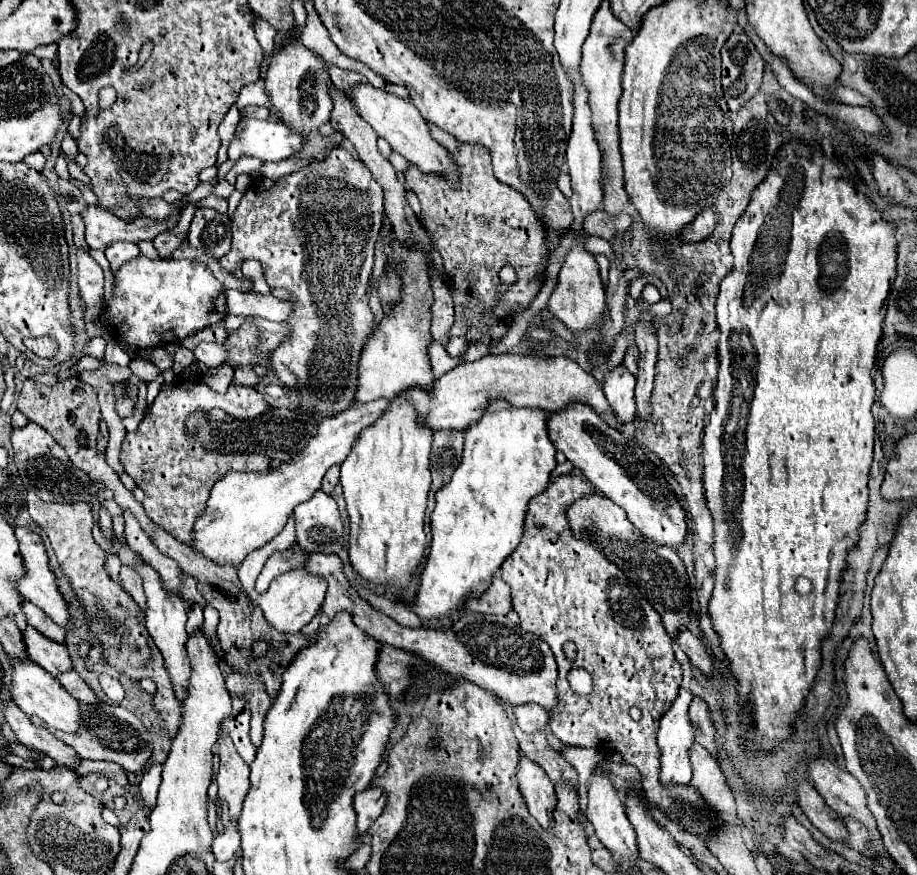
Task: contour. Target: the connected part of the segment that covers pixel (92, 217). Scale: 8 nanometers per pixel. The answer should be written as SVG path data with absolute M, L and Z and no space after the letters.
M87 206L85 212L81 212L81 218L83 218L85 228L87 228L87 246L105 250L113 242L137 244L141 240L153 240L153 236L157 236L159 232L173 228L179 220L179 214L173 214L163 224L157 224L151 218L125 222L103 208Z

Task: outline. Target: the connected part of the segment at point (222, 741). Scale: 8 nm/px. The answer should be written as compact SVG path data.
M221 730L219 742L217 742L221 766L215 774L215 780L219 784L219 800L225 802L229 818L237 820L241 816L243 800L251 788L249 784L249 766L243 762L243 758L237 754L231 738Z

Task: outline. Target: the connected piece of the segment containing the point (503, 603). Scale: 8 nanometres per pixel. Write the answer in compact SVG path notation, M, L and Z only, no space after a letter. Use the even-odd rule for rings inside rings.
M493 576L489 590L485 590L479 598L467 598L465 608L481 614L507 614L511 610L511 592L509 584L499 576Z

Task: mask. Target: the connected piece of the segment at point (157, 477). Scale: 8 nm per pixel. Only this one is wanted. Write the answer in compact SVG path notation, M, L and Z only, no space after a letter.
M195 384L191 390L183 392L179 388L173 388L169 392L159 392L159 396L155 398L155 402L149 406L143 422L139 424L141 428L137 428L135 432L127 432L123 446L121 446L121 454L119 460L125 468L125 472L135 480L135 484L145 492L145 500L143 500L143 508L147 510L149 518L153 518L165 532L169 532L173 538L177 538L179 542L185 544L193 544L193 524L205 514L205 502L209 500L209 492L213 488L213 484L227 474L229 470L235 472L257 472L257 470L265 470L269 466L269 458L261 456L261 454L219 454L219 452L207 452L201 444L197 444L195 438L187 438L185 436L185 426L183 420L187 418L189 412L197 410L197 408L223 408L229 416L233 418L255 418L259 414L263 414L269 406L263 398L261 392L257 392L255 388L245 388L245 386L235 386L231 384L227 394L217 394L211 388L207 388L205 384Z

